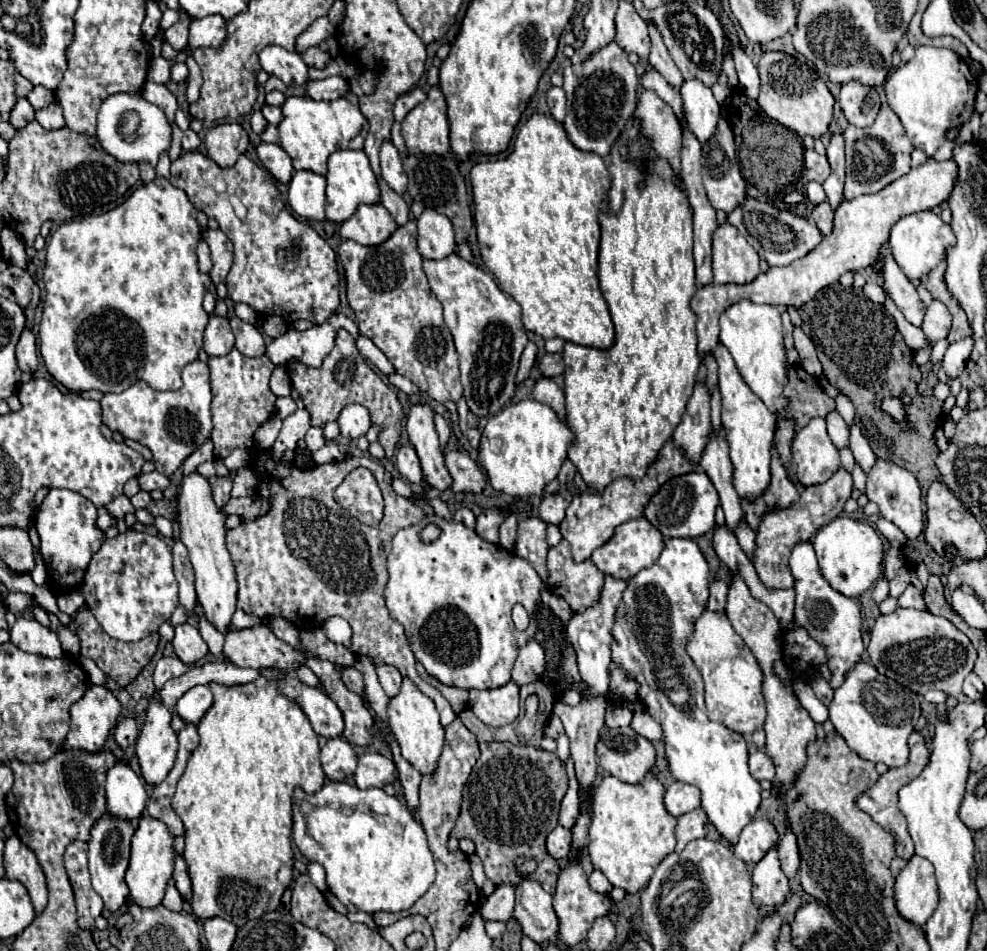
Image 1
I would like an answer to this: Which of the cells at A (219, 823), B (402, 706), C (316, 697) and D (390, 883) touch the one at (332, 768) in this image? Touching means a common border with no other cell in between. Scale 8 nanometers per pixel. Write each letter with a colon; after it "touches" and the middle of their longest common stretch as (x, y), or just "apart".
A: touches (321, 765)
B: apart
C: touches (334, 737)
D: touches (339, 780)

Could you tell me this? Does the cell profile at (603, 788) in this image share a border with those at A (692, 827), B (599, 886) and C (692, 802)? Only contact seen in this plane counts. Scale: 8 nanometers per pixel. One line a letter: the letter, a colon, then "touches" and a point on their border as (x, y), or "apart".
A: touches (675, 835)
B: touches (605, 876)
C: touches (664, 804)

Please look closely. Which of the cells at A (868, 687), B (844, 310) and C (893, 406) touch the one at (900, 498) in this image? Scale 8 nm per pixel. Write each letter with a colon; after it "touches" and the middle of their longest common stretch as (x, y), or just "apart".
A: apart
B: touches (907, 470)
C: apart

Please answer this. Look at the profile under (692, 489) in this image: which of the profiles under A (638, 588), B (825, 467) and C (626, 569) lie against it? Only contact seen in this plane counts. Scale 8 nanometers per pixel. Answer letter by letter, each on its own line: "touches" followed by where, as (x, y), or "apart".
A: touches (679, 537)
B: apart
C: touches (654, 526)

